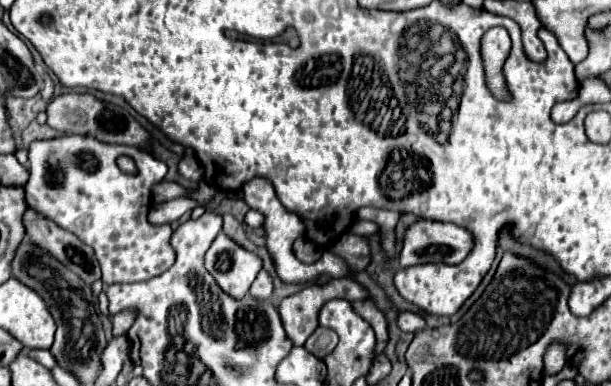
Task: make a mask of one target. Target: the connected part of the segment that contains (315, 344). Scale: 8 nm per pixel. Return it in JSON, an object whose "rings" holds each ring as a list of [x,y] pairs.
{"rings":[[[316,328],[314,334],[306,340],[304,348],[310,354],[314,354],[316,358],[322,360],[322,358],[326,358],[326,354],[330,354],[336,348],[336,344],[338,344],[338,336],[336,336],[334,330],[330,330],[330,328]]]}

